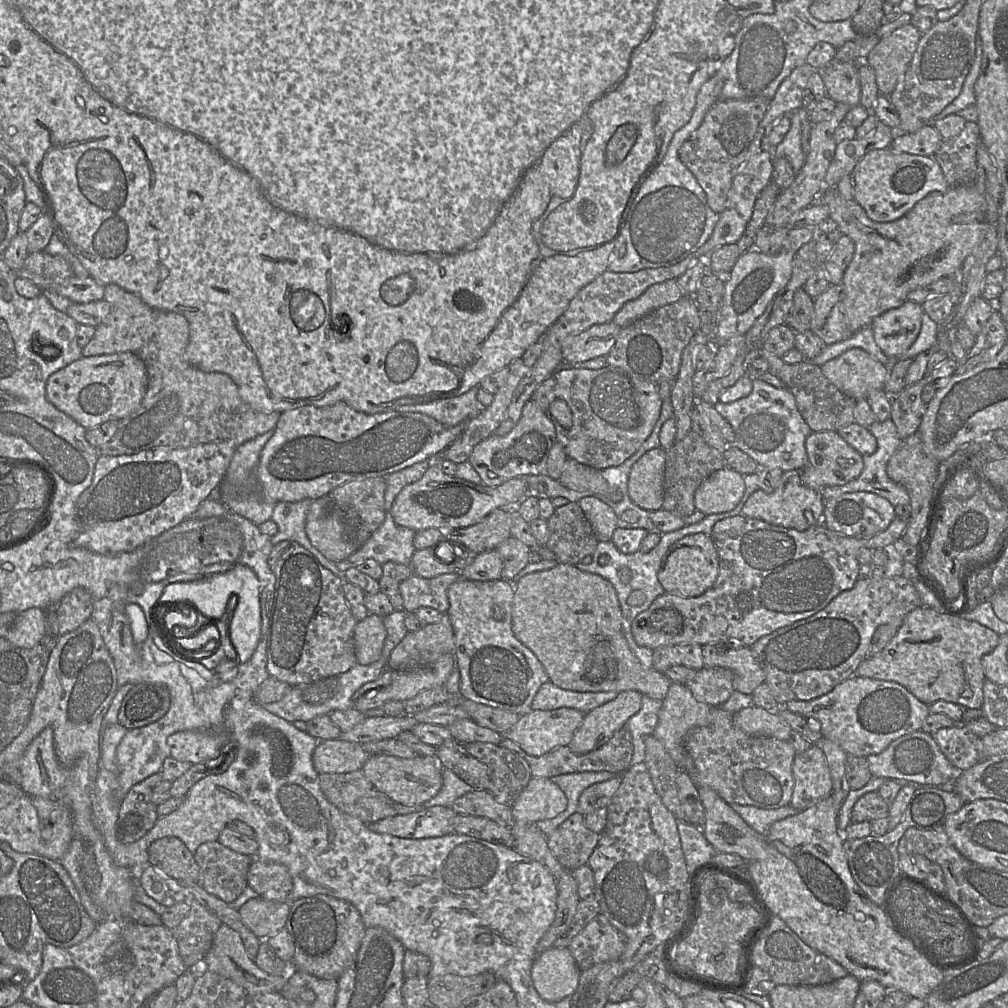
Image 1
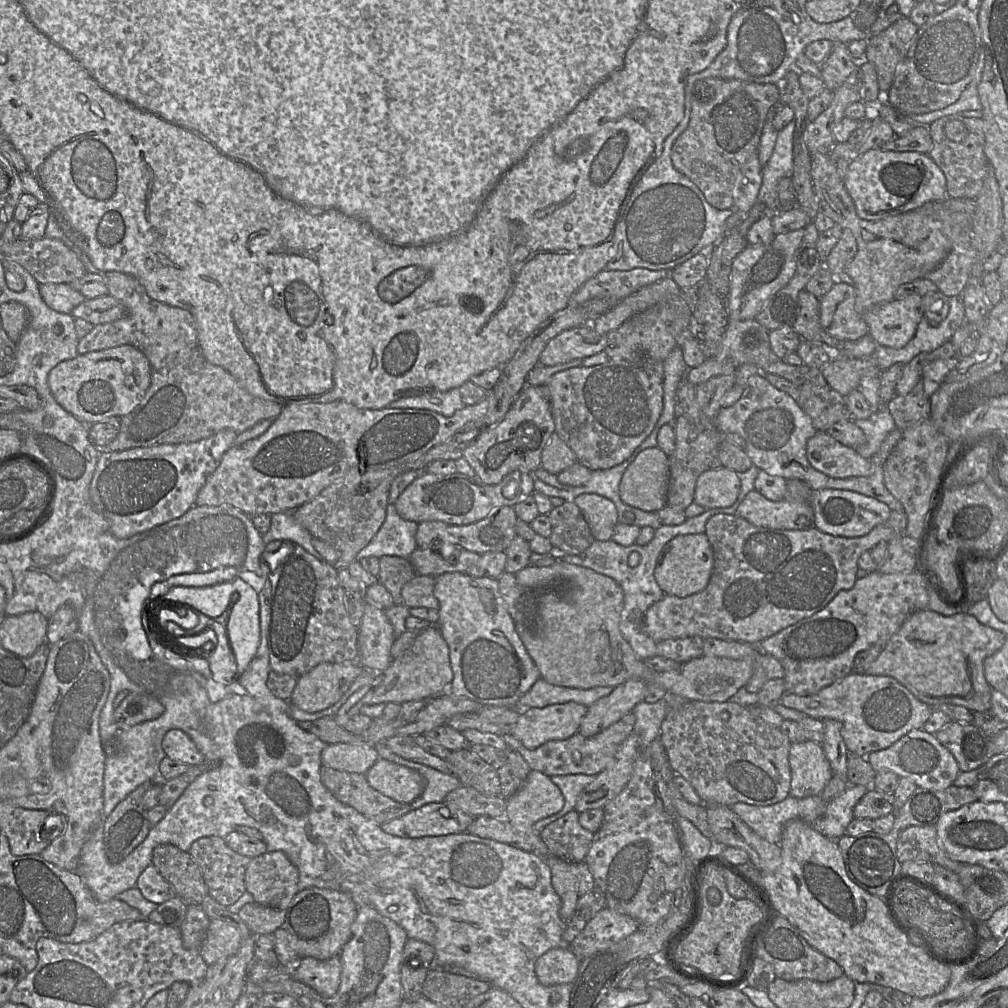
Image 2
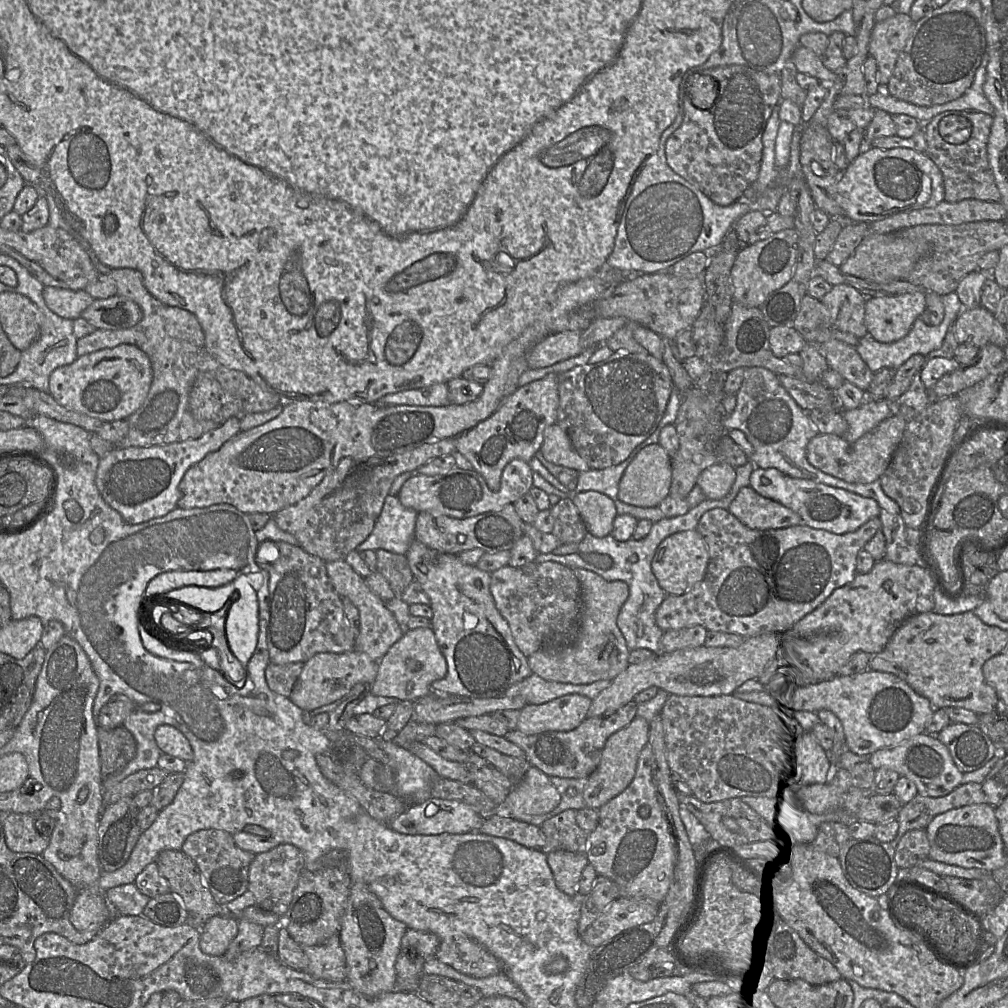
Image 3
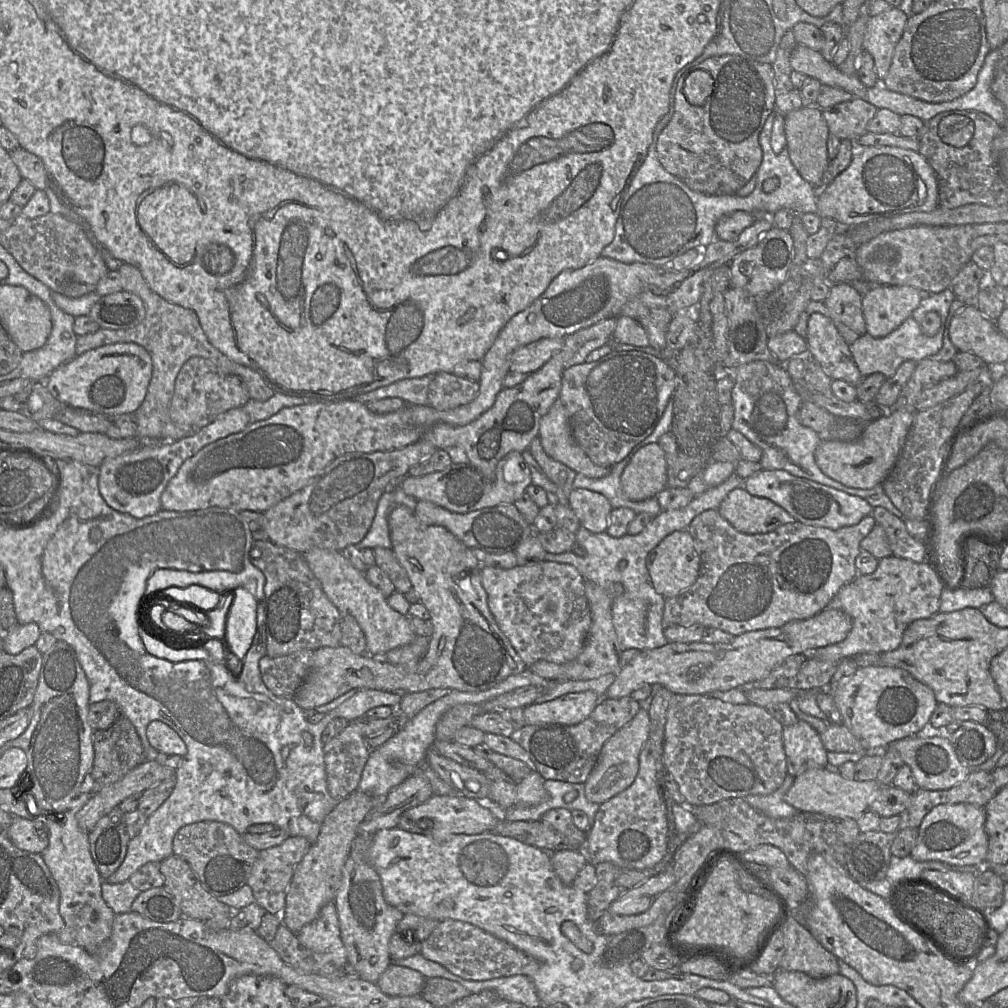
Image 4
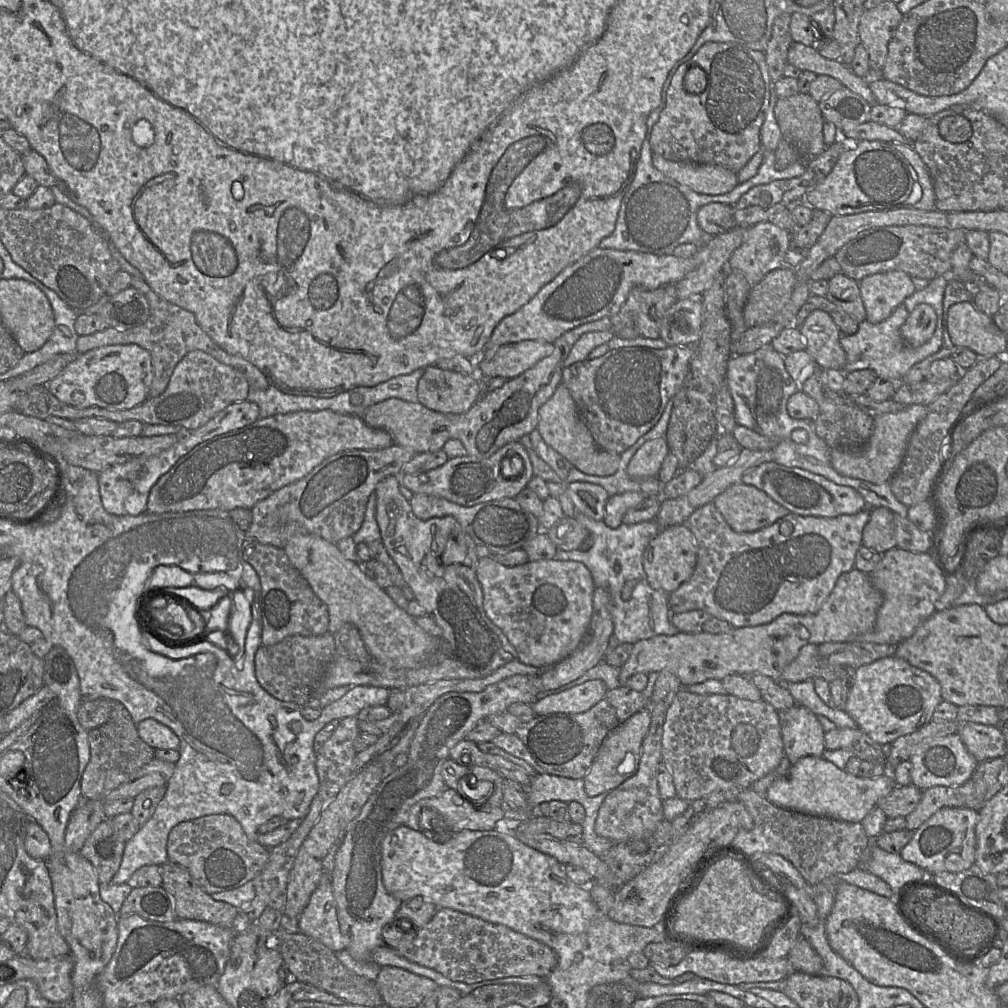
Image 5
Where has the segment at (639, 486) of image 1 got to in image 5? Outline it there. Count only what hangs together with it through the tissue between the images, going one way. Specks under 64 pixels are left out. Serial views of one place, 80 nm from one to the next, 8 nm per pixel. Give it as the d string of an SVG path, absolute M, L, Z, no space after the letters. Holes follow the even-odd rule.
M664 437L647 441L631 459L628 474L633 478L657 477L668 452Z

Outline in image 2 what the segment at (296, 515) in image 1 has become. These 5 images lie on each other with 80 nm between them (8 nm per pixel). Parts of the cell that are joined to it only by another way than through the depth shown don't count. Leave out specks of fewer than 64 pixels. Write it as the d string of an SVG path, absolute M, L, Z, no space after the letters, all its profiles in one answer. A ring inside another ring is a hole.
M292 511L272 514L270 529L262 535L262 538L266 544L275 540L288 540L297 543L318 560L326 562L313 547L313 537L294 519Z

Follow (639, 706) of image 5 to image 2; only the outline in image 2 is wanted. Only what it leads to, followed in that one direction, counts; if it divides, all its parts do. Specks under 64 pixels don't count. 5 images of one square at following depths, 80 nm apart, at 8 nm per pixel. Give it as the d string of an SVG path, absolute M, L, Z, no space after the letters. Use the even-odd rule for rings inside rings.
M630 712L592 737L584 737L577 732L568 739L550 740L535 749L526 748L512 733L507 733L502 738L510 749L521 754L530 770L540 771L549 777L569 774L597 775L614 760L620 745L633 732L634 724L635 715Z

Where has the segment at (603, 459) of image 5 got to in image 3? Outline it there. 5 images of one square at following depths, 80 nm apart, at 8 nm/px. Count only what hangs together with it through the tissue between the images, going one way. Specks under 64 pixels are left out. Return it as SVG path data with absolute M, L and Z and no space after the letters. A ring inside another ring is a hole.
M559 422L544 430L540 451L547 461L555 465L574 469L578 472L586 472L590 469L590 466L573 447L568 433Z

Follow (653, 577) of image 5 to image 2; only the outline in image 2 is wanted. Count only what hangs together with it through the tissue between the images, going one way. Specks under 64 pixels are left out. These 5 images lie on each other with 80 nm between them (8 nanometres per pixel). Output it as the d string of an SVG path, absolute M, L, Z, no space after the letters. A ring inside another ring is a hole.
M705 533L678 535L660 552L654 576L665 595L687 597L702 591L708 584L714 558L712 547Z

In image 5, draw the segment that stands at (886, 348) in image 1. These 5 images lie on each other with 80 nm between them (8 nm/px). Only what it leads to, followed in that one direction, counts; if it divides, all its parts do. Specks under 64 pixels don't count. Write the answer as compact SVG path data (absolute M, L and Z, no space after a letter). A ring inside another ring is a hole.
M892 270L866 276L859 281L866 320L878 324L886 320L915 291L912 278Z

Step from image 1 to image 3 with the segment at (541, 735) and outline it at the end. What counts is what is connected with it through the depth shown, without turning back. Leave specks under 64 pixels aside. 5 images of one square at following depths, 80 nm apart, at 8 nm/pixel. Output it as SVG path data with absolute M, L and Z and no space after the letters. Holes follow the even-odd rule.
M568 694L541 705L527 704L520 711L517 730L526 735L574 730L587 718L591 704L592 699L580 694Z

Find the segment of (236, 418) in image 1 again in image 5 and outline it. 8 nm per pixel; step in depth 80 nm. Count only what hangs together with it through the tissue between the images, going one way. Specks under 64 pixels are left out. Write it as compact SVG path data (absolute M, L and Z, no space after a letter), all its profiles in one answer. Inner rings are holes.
M132 276L130 286L137 289L147 298L150 307L148 319L143 324L130 329L117 329L109 326L104 330L79 336L76 345L78 355L102 346L117 344L134 343L146 349L151 354L154 368L154 378L150 387L149 398L157 397L165 391L176 365L185 355L195 350L203 351L219 362L241 372L251 388L265 390L270 386L270 381L262 371L244 358L230 354L222 349L201 329L192 312L159 296L150 288L143 277Z

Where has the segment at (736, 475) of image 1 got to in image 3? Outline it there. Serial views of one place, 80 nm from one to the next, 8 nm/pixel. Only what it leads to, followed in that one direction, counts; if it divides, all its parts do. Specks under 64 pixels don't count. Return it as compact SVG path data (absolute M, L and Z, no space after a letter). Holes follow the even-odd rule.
M716 463L704 469L697 480L706 499L718 500L725 497L736 479L736 470L726 463Z

